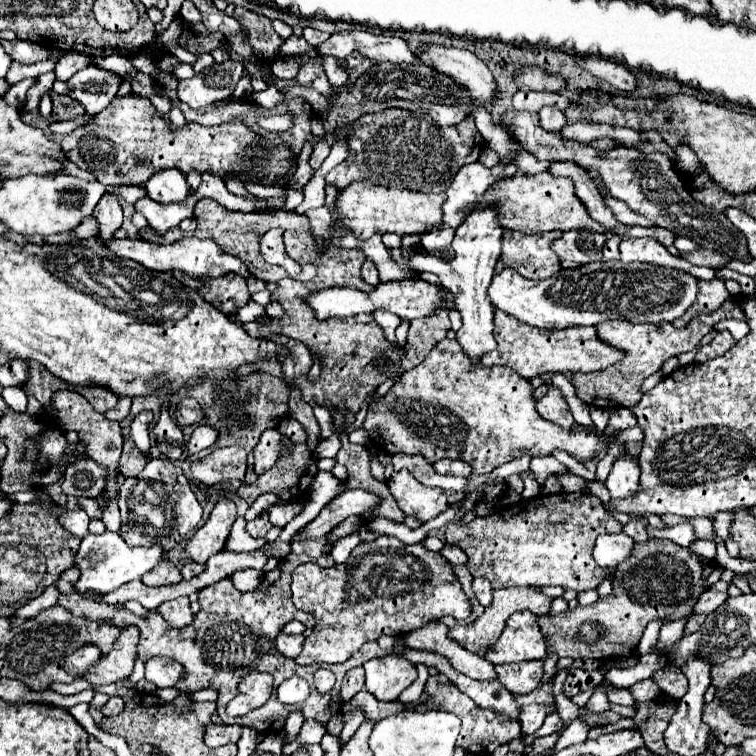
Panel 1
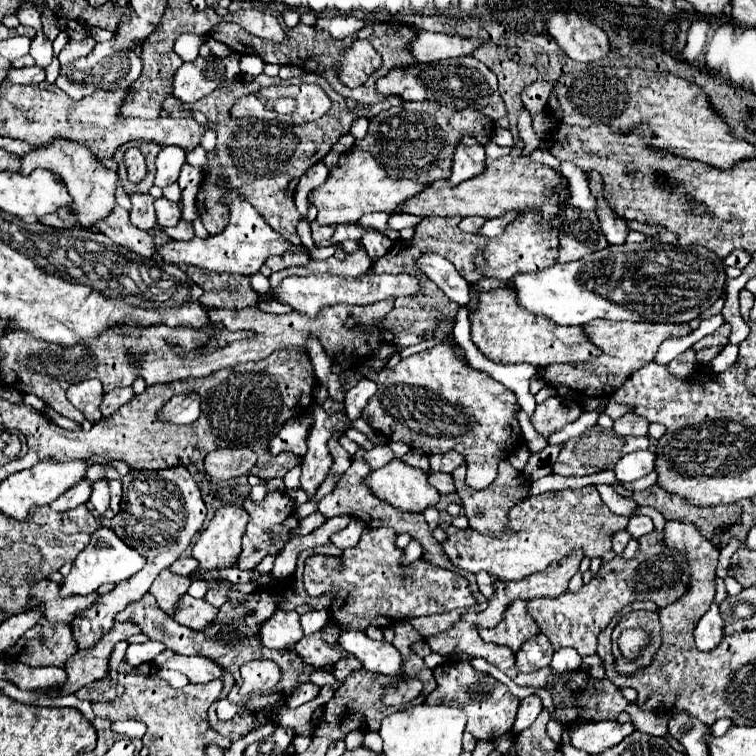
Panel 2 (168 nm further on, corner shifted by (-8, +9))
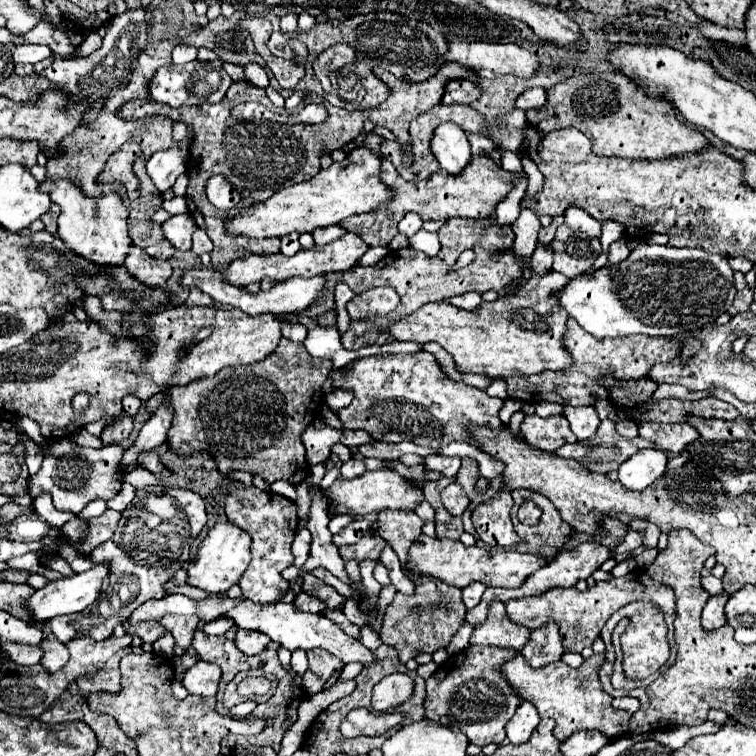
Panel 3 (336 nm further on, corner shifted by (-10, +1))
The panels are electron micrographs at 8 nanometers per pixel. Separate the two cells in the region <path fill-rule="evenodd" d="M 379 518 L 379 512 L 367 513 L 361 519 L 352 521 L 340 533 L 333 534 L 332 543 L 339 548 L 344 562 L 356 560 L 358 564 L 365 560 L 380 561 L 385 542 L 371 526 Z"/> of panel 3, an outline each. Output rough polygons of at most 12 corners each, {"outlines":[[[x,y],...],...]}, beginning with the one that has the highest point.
{"outlines":[[[379,512],[367,513],[333,534],[339,548],[360,541],[379,518]],[[364,533],[360,541],[339,547],[344,562],[378,564],[385,544],[378,533]]]}

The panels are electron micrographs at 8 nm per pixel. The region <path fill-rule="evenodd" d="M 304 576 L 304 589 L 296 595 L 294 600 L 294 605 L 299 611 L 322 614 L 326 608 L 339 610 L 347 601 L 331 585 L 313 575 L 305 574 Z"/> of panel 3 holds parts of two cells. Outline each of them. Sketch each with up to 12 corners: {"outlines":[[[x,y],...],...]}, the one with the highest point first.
{"outlines":[[[305,574],[304,591],[339,610],[347,599],[331,585]],[[304,589],[296,595],[299,611],[322,614],[324,601],[310,596]]]}

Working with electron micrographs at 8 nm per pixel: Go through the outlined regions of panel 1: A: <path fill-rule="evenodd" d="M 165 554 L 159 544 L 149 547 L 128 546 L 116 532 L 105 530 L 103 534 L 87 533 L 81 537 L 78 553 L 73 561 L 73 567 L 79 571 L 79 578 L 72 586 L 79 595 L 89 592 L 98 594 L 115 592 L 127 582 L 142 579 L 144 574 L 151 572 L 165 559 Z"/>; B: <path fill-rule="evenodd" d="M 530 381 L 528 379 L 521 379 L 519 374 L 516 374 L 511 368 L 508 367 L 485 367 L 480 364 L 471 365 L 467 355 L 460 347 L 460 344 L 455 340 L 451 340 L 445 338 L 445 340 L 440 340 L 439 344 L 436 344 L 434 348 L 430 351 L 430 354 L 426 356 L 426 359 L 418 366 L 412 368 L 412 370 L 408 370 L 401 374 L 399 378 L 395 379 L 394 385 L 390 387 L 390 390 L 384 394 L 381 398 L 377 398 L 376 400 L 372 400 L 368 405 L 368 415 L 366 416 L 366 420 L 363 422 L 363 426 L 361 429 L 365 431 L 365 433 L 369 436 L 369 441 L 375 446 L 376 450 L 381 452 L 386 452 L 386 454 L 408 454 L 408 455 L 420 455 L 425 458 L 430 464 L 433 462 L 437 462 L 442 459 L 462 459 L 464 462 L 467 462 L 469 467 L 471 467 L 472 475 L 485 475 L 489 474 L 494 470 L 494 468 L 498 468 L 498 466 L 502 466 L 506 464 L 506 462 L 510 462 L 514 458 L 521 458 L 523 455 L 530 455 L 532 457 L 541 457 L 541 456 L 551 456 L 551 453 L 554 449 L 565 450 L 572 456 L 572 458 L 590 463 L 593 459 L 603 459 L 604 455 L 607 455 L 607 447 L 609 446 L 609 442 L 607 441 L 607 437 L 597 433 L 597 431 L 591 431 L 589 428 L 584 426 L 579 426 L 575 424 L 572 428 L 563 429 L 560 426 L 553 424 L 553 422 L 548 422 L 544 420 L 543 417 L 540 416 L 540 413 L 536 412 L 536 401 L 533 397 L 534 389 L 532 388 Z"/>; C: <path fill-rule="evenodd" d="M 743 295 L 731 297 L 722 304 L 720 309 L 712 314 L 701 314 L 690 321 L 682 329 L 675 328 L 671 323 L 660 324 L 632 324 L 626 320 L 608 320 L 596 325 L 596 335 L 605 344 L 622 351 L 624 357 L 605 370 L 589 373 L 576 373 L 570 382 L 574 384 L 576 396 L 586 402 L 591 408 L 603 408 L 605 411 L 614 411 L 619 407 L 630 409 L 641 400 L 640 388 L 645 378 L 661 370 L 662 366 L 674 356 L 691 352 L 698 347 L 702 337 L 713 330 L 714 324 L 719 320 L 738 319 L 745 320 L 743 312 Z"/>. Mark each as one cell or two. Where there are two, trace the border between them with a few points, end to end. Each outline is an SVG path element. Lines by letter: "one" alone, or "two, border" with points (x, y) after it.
A: one
B: one
C: one

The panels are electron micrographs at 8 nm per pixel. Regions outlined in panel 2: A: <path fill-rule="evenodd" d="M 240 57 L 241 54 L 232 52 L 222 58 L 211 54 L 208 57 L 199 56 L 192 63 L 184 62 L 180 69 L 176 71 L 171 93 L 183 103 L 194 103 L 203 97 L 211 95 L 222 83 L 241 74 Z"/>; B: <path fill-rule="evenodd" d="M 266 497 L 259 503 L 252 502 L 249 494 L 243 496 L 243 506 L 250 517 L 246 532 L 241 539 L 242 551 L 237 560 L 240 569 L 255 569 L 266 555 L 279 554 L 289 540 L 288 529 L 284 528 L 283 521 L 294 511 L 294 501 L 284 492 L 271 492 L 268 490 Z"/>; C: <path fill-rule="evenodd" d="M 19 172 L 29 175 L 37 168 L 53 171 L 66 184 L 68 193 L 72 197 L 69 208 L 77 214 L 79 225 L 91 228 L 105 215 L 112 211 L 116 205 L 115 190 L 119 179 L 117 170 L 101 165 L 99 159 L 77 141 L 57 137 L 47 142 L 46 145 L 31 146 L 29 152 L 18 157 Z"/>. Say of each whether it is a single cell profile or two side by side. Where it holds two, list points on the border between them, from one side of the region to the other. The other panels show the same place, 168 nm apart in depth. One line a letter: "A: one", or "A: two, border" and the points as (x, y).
A: one
B: one
C: one

